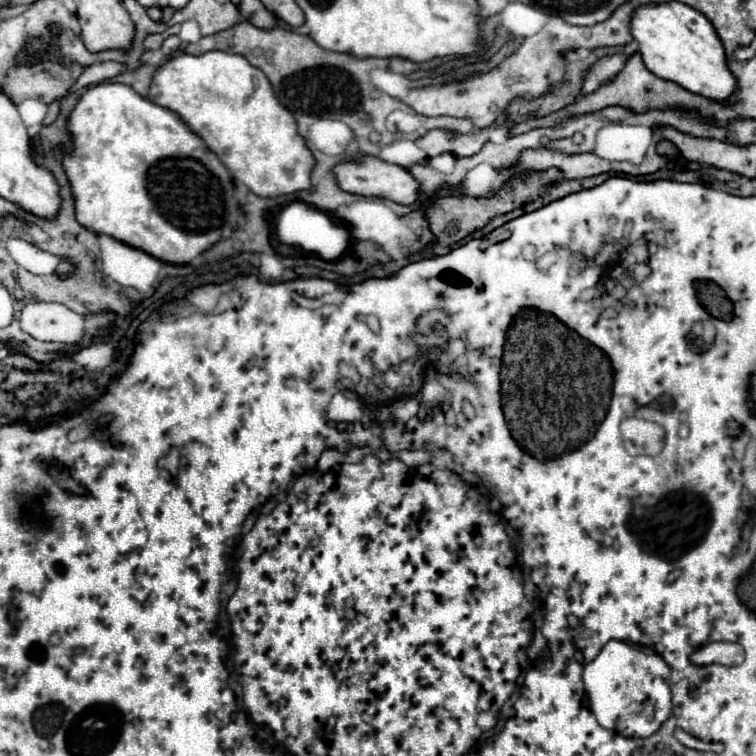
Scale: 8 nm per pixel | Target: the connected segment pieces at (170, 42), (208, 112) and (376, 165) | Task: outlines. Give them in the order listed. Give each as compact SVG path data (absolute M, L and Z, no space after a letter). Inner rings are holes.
M168 36L166 40L164 40L164 44L162 44L162 54L166 56L166 58L170 58L174 52L178 52L180 50L180 38L178 36Z
M206 52L202 56L176 54L156 70L148 98L158 106L176 112L194 134L200 134L206 146L230 170L234 180L242 182L256 196L278 198L300 190L312 190L310 176L316 160L308 150L306 140L298 134L296 118L280 104L266 74L254 68L244 56L230 52Z
M366 156L360 164L342 162L334 168L334 174L338 178L338 186L346 192L352 192L352 194L388 198L392 202L406 204L406 206L412 206L420 196L420 184L406 168L396 166L396 164L388 164L388 162L384 162L380 158L374 158L374 156Z

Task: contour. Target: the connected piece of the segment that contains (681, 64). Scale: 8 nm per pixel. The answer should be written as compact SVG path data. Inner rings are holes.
M680 2L648 4L634 12L630 30L640 46L646 68L658 78L676 82L688 92L712 98L714 102L728 102L728 94L736 90L736 78L728 68L724 46L702 12Z

